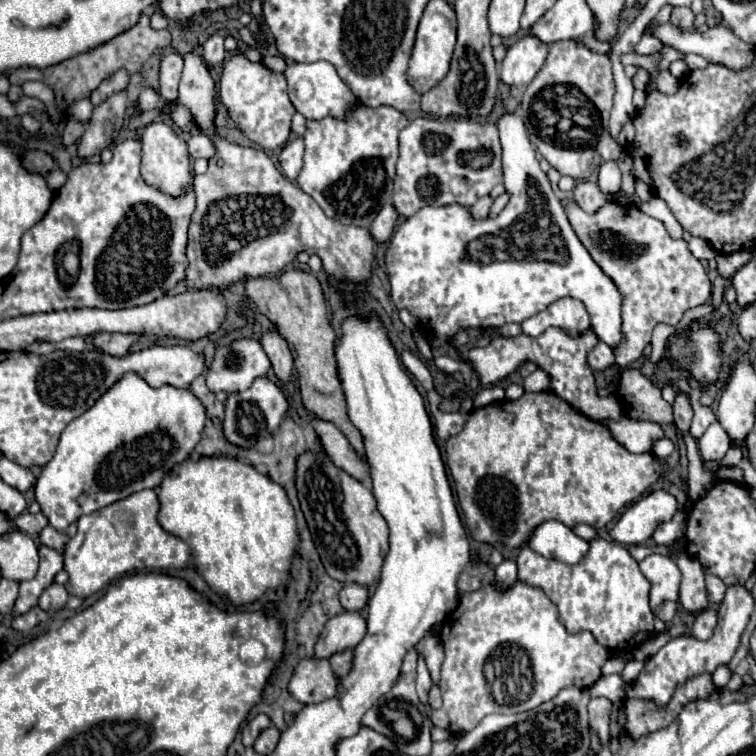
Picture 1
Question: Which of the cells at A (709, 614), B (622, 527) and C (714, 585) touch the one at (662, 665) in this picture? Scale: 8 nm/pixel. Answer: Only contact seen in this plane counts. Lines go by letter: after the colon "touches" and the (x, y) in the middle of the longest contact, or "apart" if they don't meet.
A: touches (713, 630)
B: apart
C: touches (723, 597)

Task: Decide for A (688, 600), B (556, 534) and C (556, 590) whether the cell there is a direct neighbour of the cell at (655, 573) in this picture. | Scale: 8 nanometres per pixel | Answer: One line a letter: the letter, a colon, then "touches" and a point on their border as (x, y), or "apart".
A: touches (680, 578)
B: apart
C: touches (649, 585)

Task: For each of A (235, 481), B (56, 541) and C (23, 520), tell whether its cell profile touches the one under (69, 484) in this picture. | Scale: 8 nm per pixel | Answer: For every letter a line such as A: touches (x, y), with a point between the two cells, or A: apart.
A: touches (171, 471)
B: touches (61, 529)
C: touches (45, 516)

